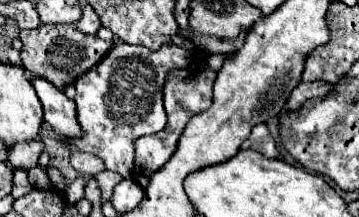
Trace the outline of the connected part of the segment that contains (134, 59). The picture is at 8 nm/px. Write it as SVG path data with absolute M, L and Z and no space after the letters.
M115 42L115 50L111 50L103 62L83 74L75 84L77 120L83 128L83 138L69 140L67 146L73 152L93 152L105 162L107 170L131 178L135 140L145 134L161 132L167 124L163 108L163 78L167 76L167 70L183 68L187 62L191 62L191 52L175 44L165 44L153 52L145 46Z

